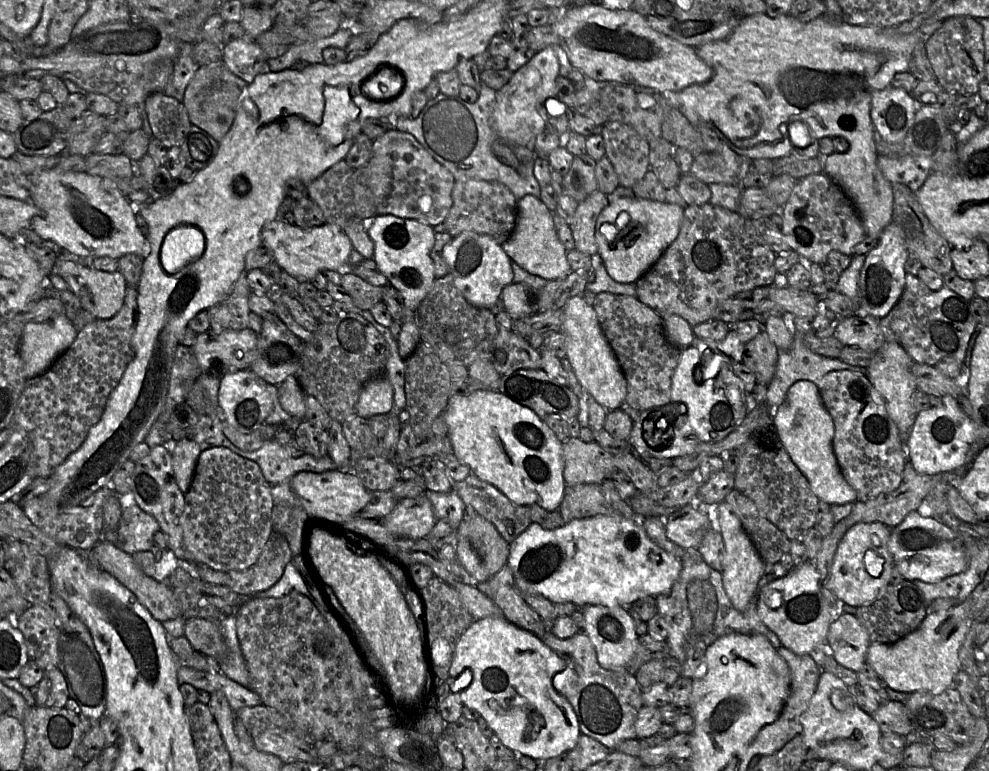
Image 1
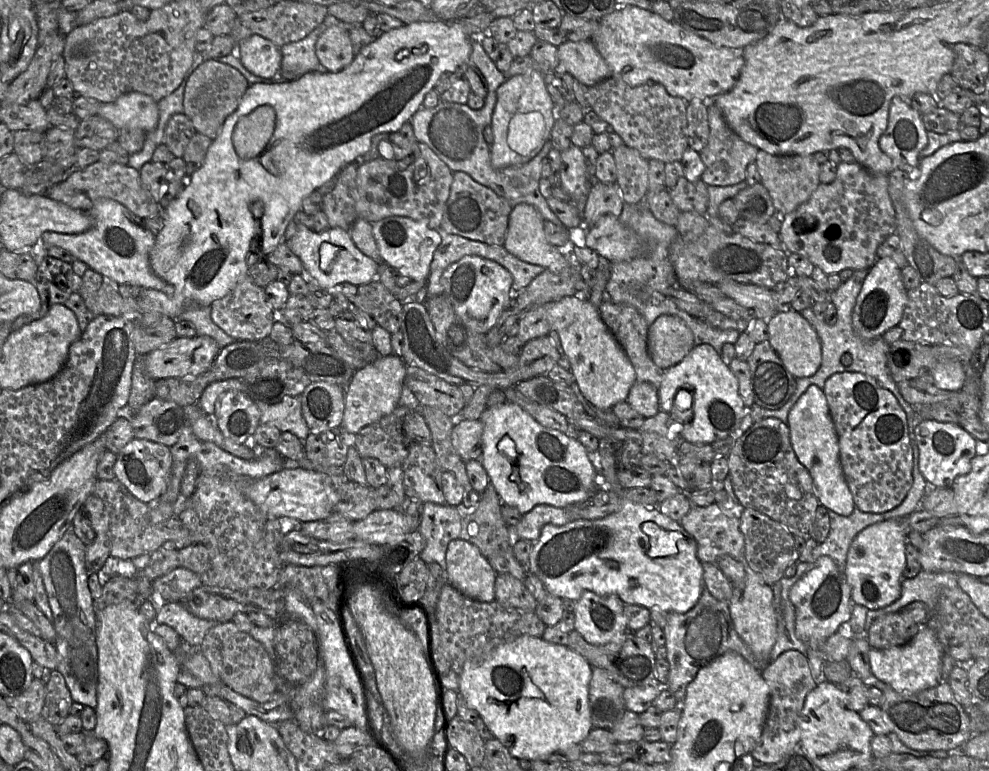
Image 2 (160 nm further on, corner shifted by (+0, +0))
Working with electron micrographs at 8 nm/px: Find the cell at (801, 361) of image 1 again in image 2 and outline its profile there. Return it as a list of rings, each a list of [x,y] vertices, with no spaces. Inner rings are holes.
[[[863,269],[863,270],[855,270],[854,273],[852,274],[852,276],[847,281],[842,282],[841,285],[836,290],[830,292],[829,299],[835,305],[835,307],[837,309],[837,321],[836,321],[835,324],[830,325],[830,324],[824,322],[822,319],[818,318],[814,314],[814,312],[813,312],[813,310],[812,310],[811,307],[806,308],[805,310],[800,311],[800,313],[802,314],[802,316],[812,325],[812,327],[816,330],[816,332],[818,334],[818,337],[819,337],[820,343],[821,343],[821,349],[822,349],[822,361],[821,361],[821,365],[819,367],[818,371],[813,376],[804,377],[804,378],[796,378],[796,390],[795,390],[794,394],[792,395],[792,397],[801,397],[802,394],[805,392],[805,390],[810,385],[816,385],[820,389],[823,390],[823,388],[825,386],[825,382],[826,382],[826,380],[829,377],[831,377],[832,375],[834,375],[836,373],[841,373],[841,372],[846,372],[846,371],[849,371],[849,372],[859,372],[859,373],[865,374],[867,376],[870,376],[873,379],[875,379],[882,387],[884,387],[887,390],[889,390],[890,392],[892,392],[895,395],[895,397],[902,397],[902,395],[900,394],[900,391],[898,389],[898,386],[897,386],[898,382],[901,382],[901,381],[910,381],[912,379],[915,379],[917,376],[919,376],[921,374],[921,372],[931,371],[931,369],[933,368],[933,366],[937,362],[939,362],[939,361],[942,361],[942,360],[958,360],[961,363],[965,364],[965,363],[969,363],[969,361],[972,359],[972,364],[973,364],[973,355],[972,355],[972,353],[969,350],[961,350],[959,347],[954,346],[954,345],[935,345],[935,346],[932,346],[932,345],[921,345],[921,344],[918,344],[918,343],[913,343],[913,342],[904,341],[904,340],[899,340],[899,341],[896,341],[895,343],[889,345],[886,341],[883,340],[883,338],[877,338],[877,339],[873,339],[873,340],[865,340],[865,339],[862,339],[861,337],[859,337],[855,333],[854,328],[853,328],[852,313],[853,313],[854,306],[856,304],[857,297],[858,297],[858,295],[860,293],[860,290],[862,288],[863,282],[865,280],[866,276],[867,276],[867,273],[868,273],[868,270],[865,270],[865,269]]]

